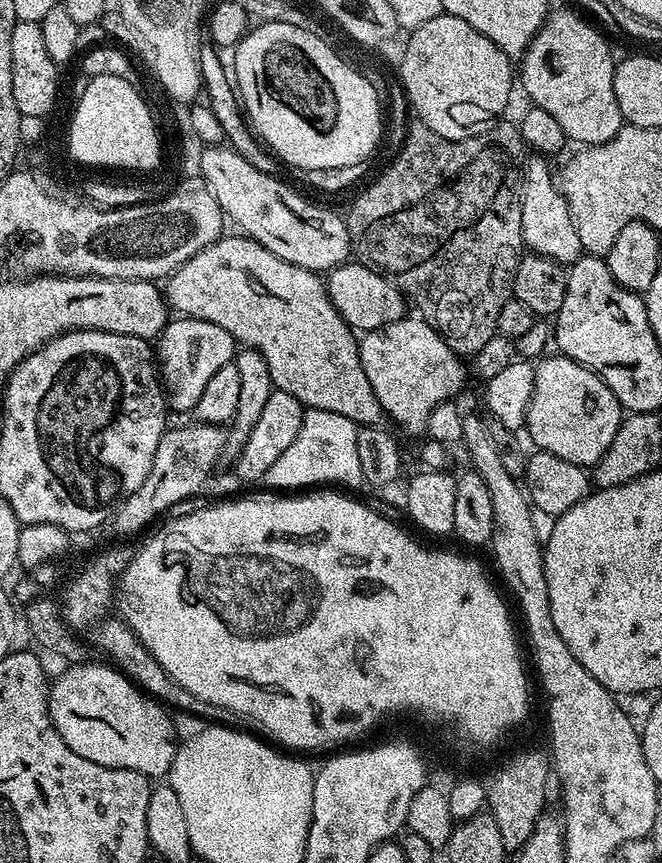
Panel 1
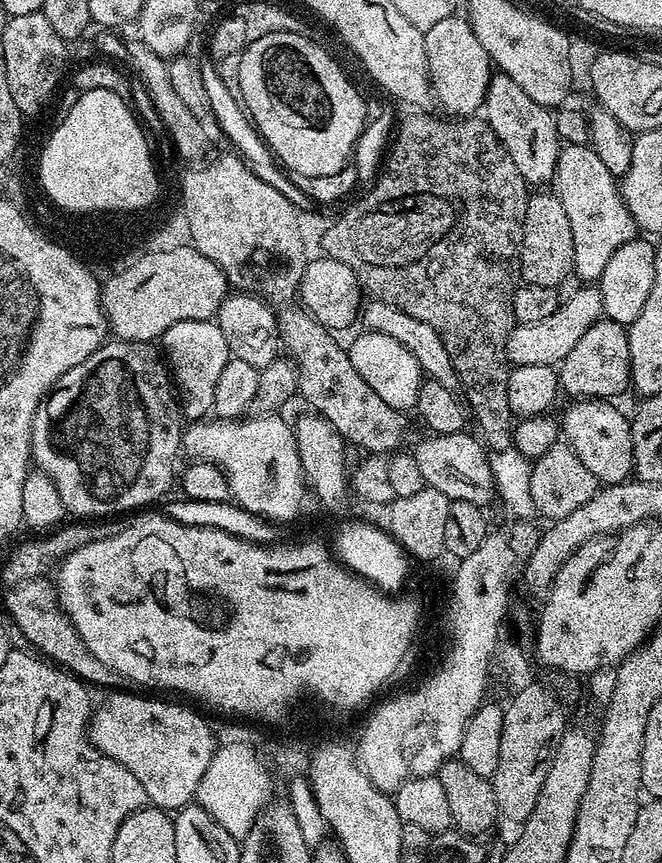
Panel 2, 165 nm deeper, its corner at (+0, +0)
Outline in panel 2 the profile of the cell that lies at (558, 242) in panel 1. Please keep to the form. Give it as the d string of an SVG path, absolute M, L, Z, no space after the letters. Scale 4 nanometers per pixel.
M503 74L493 75L486 90L483 119L498 134L502 146L510 154L518 174L529 186L544 186L556 175L556 163L562 147L560 135L556 133L556 117L549 109L543 108L514 78Z

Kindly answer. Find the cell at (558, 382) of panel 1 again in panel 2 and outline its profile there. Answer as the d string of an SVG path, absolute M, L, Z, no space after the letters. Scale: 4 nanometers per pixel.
M580 398L575 402L572 402L572 405L564 412L564 424L562 420L562 436L563 439L567 442L569 446L574 450L574 454L578 454L578 458L582 458L582 463L586 465L586 470L590 470L590 474L594 474L594 478L601 485L607 486L610 484L623 484L625 480L629 479L633 475L632 463L634 462L634 446L632 445L632 422L631 419L626 415L623 416L618 409L615 408L615 403L609 402L604 398Z

